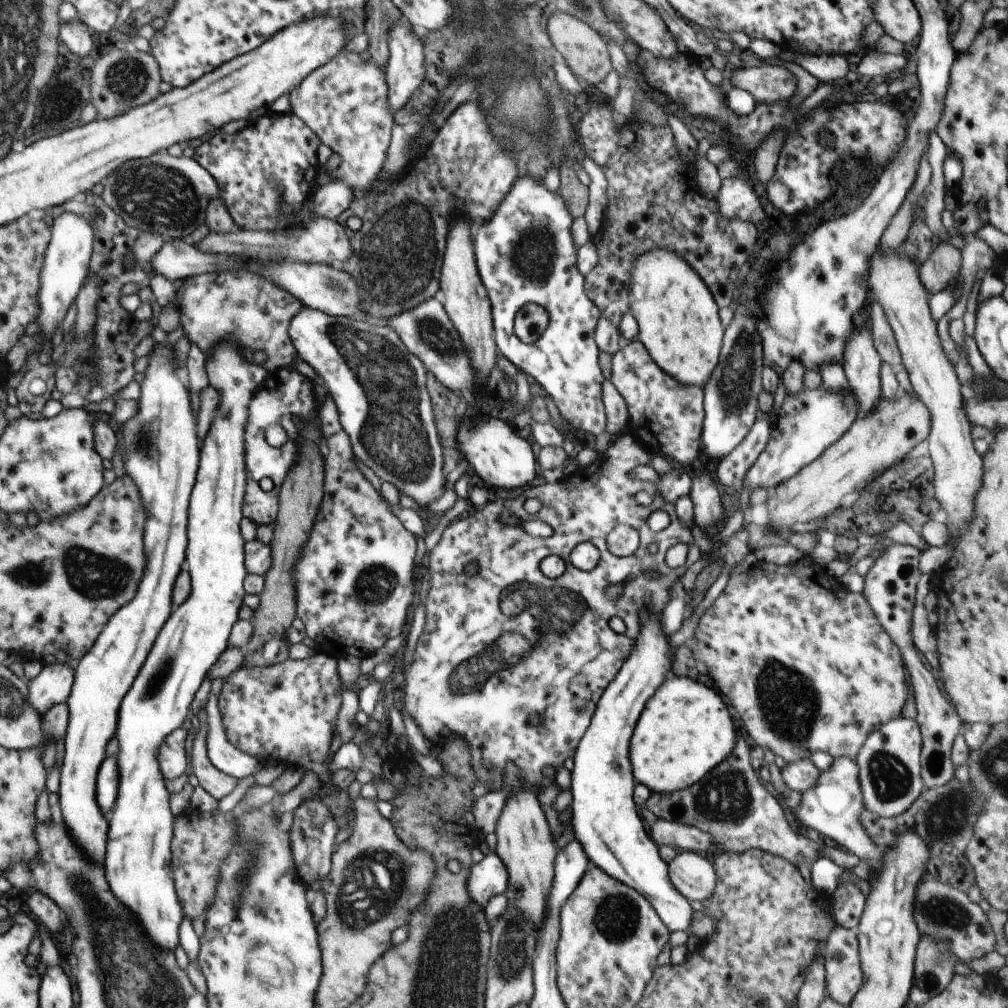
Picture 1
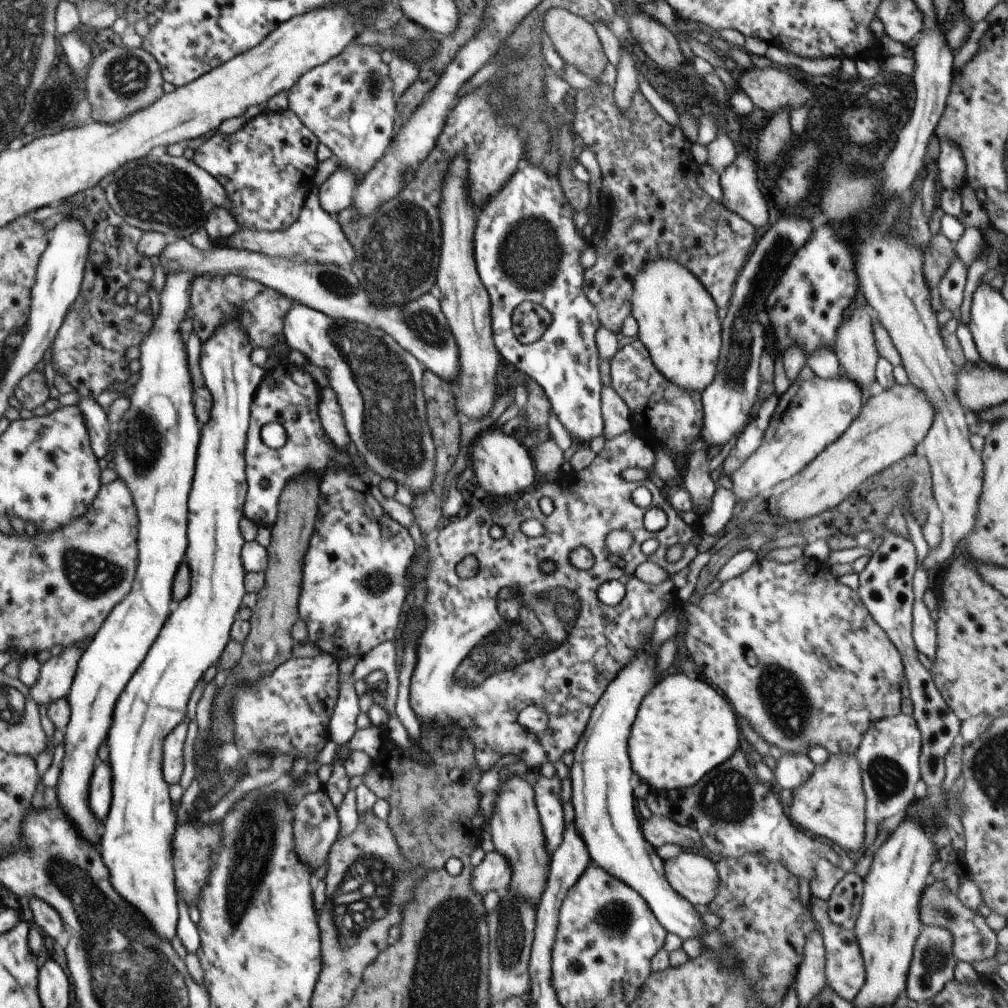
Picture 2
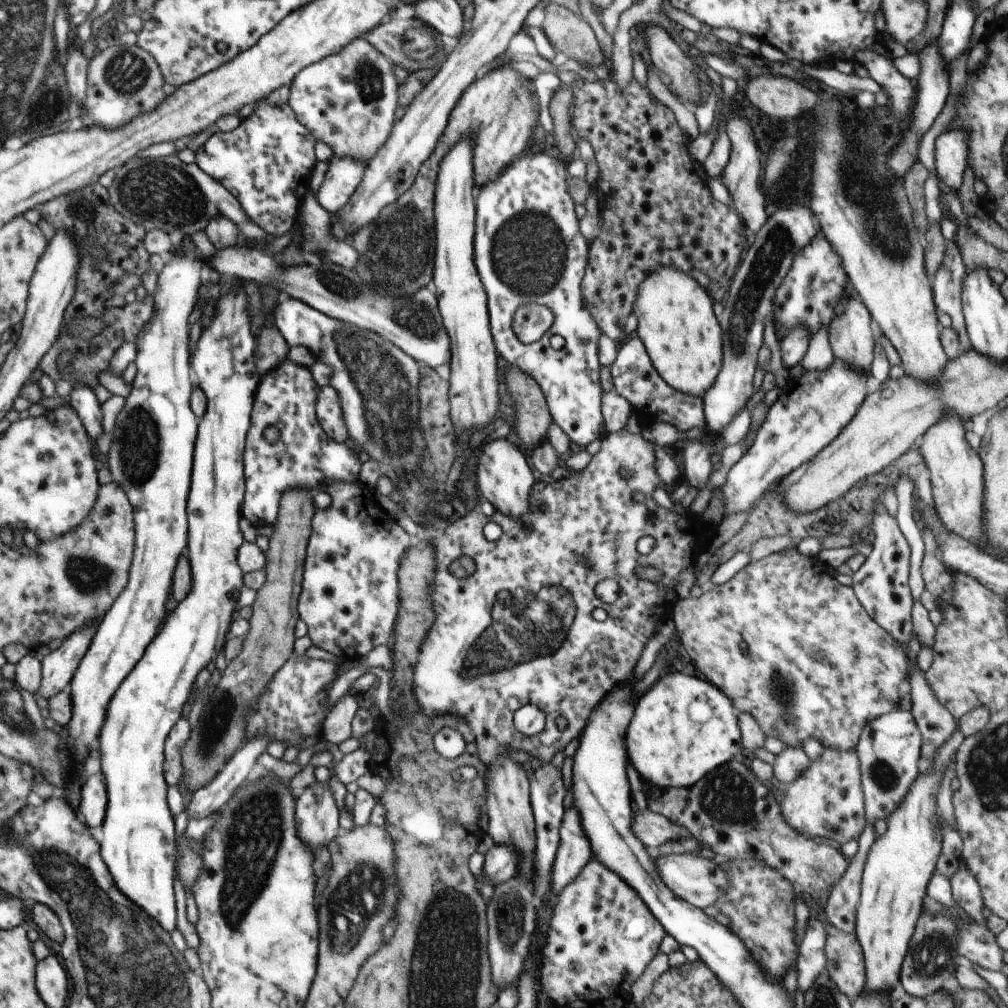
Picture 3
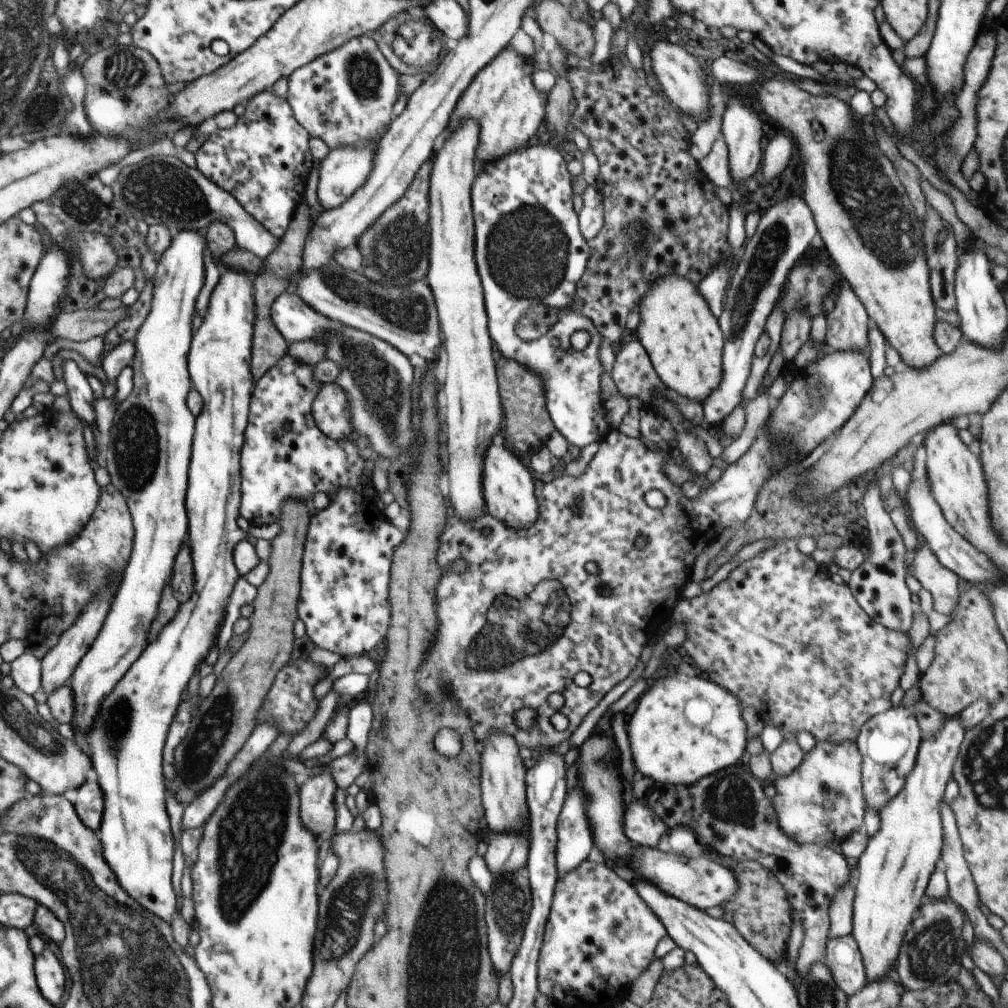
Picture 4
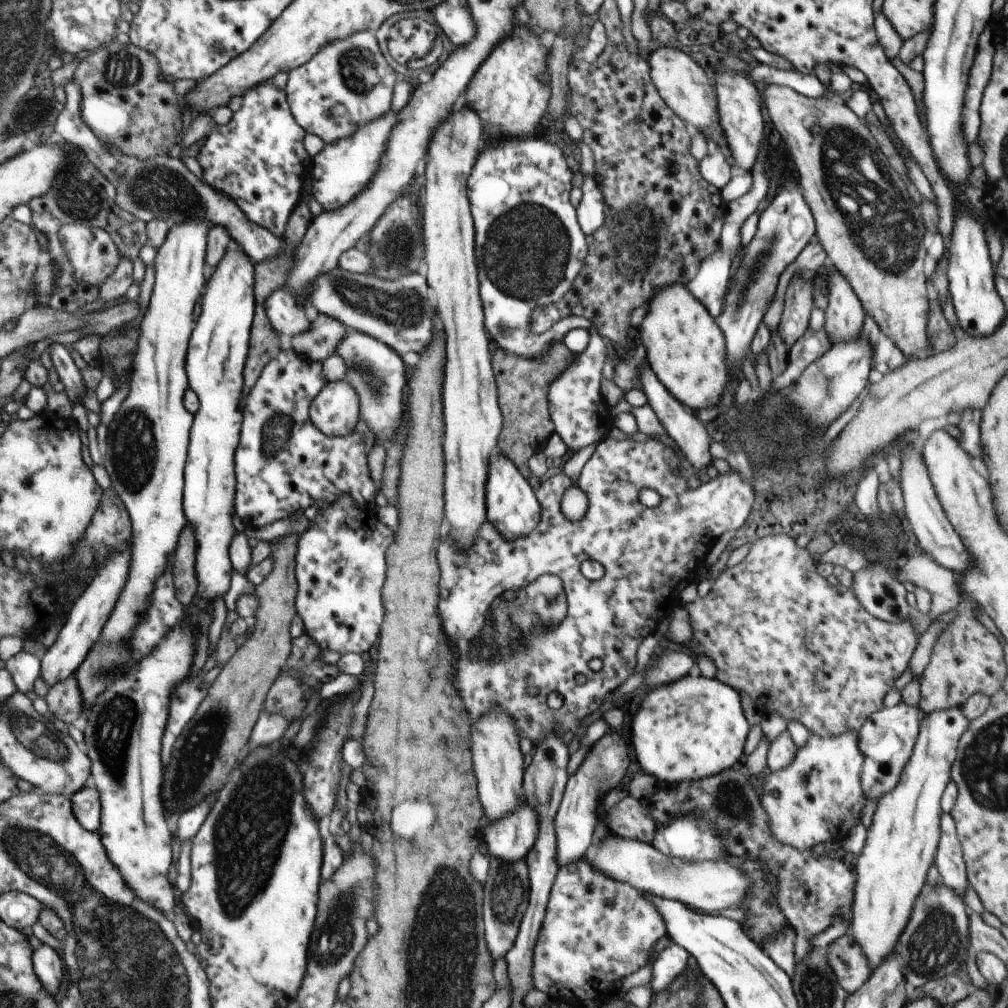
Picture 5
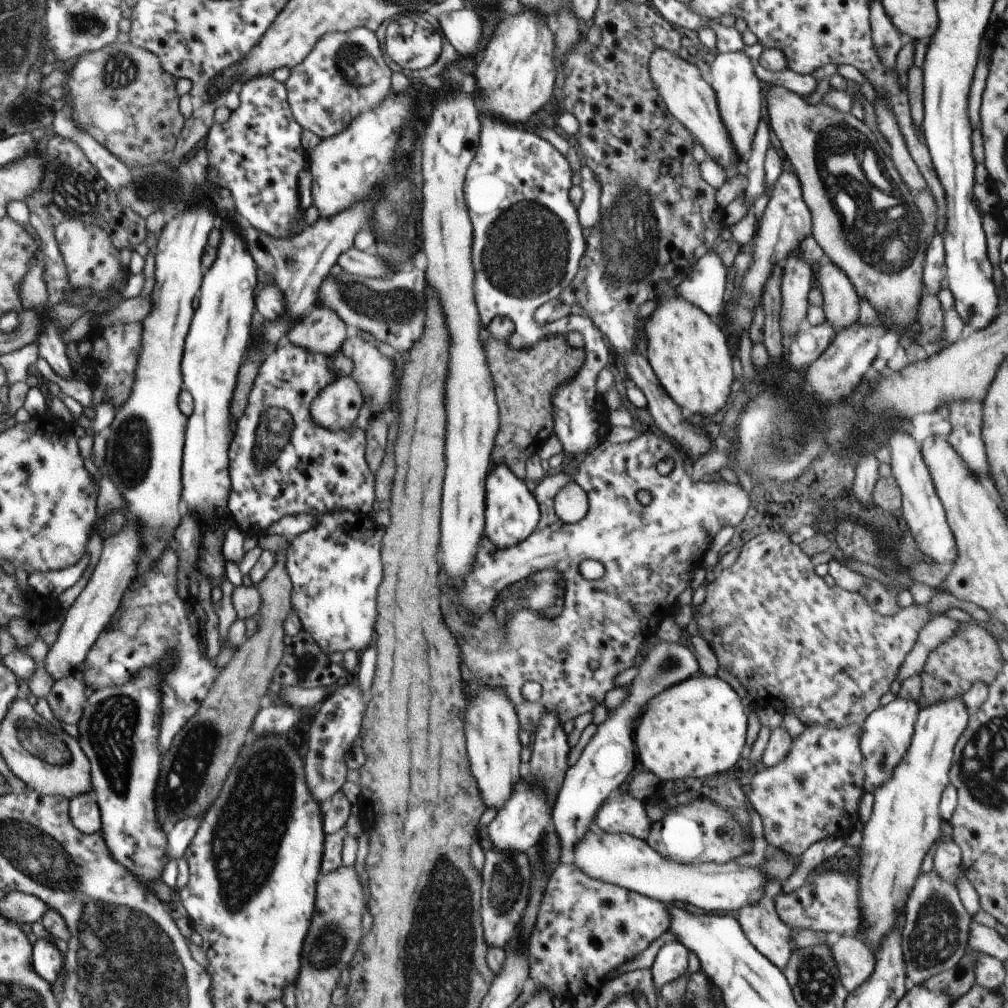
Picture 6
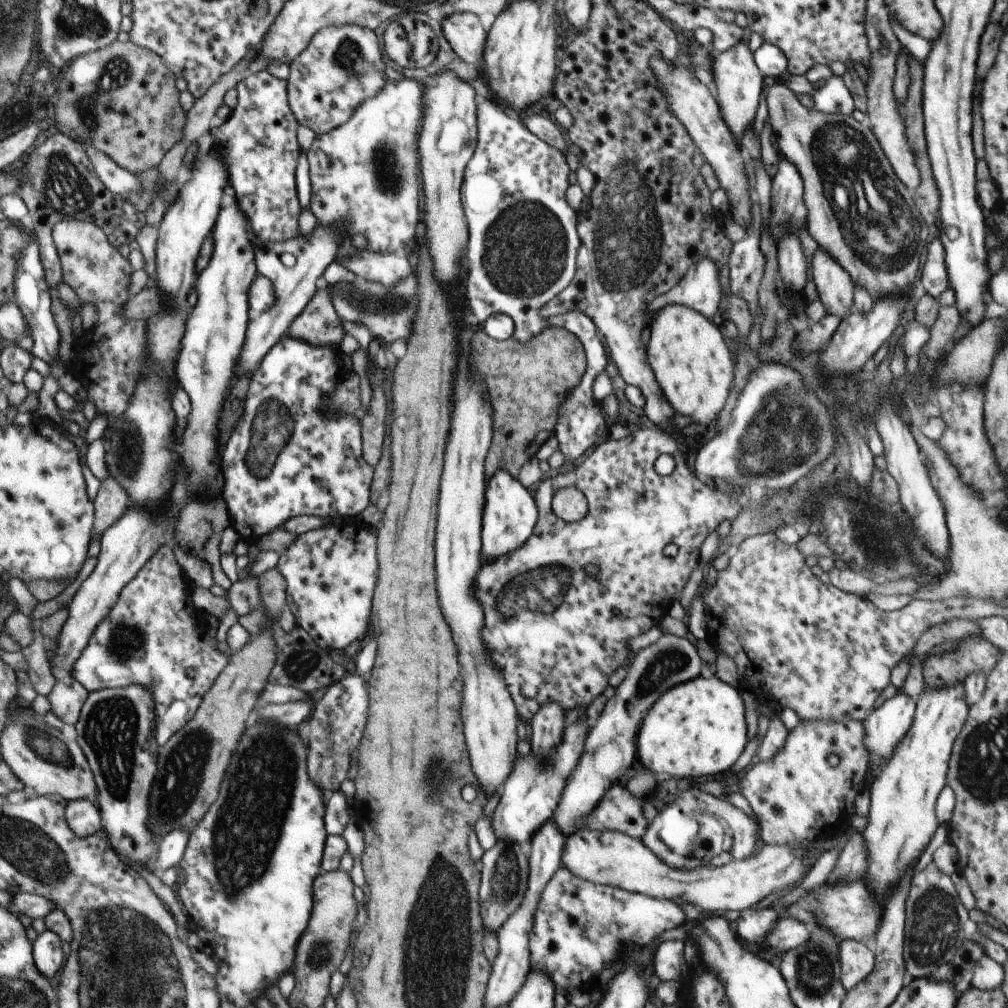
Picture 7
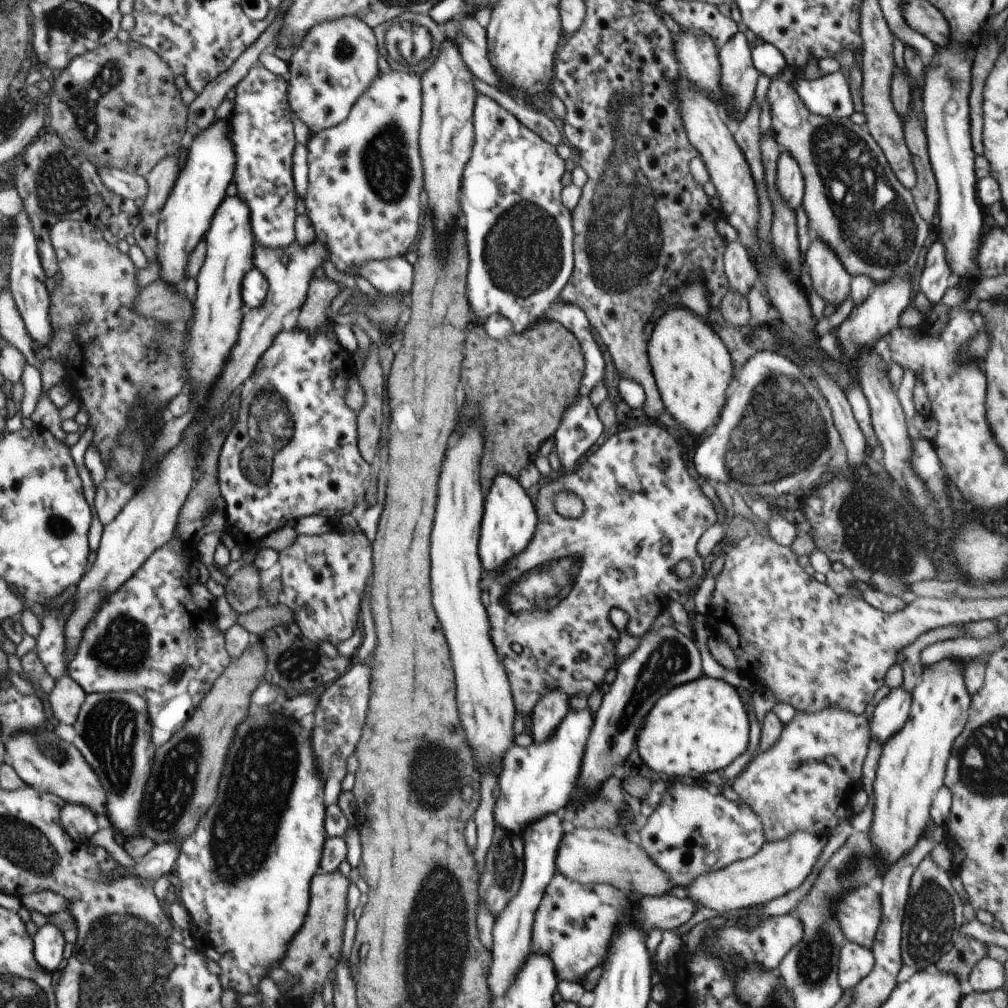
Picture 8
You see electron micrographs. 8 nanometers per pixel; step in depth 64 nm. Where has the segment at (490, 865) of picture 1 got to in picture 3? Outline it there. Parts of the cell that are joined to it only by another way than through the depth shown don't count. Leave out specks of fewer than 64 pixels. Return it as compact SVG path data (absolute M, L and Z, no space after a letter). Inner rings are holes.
M494 846L485 854L484 876L492 882L492 886L506 884L517 877L520 854L510 846Z

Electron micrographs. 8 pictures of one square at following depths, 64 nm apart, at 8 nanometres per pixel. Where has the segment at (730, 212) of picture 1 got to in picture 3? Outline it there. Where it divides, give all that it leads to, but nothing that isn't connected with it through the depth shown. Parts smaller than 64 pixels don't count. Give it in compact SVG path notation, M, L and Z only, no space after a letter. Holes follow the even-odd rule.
M728 117L726 134L728 134L730 144L732 144L732 154L730 155L730 162L722 172L722 183L726 186L732 199L729 206L743 219L744 224L746 224L745 228L756 234L769 217L765 212L764 195L762 195L762 187L758 180L760 172L762 172L761 158L763 155L758 147L758 142L754 140L755 134L752 130L752 124L750 121L748 122L746 117Z

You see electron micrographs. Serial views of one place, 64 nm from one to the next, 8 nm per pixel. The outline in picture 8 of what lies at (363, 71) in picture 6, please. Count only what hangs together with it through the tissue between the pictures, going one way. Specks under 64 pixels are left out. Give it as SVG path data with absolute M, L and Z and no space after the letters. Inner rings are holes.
M344 16L310 28L288 62L287 94L293 114L312 133L344 122L358 98L380 76L378 55L374 31L356 16Z

